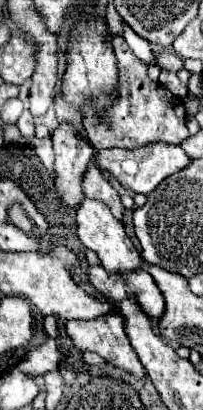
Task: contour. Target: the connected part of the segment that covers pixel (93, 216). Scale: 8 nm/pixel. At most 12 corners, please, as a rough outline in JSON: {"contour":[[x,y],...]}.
{"contour":[[84,199],[78,237],[106,271],[146,261],[102,201]]}

